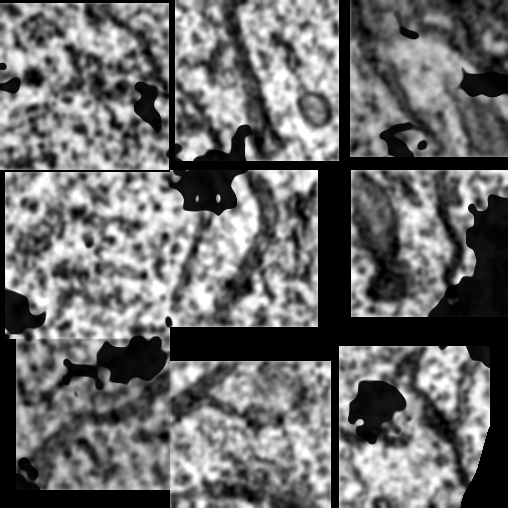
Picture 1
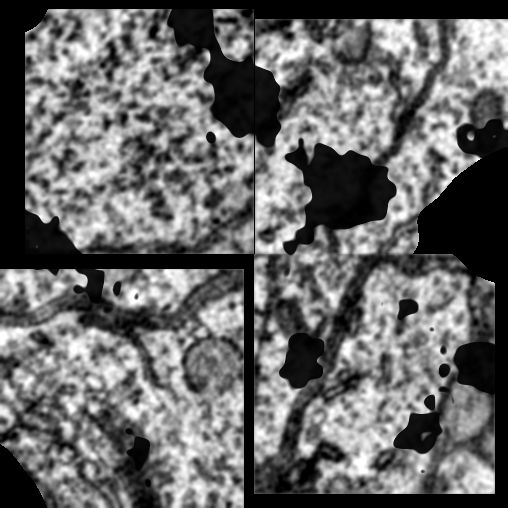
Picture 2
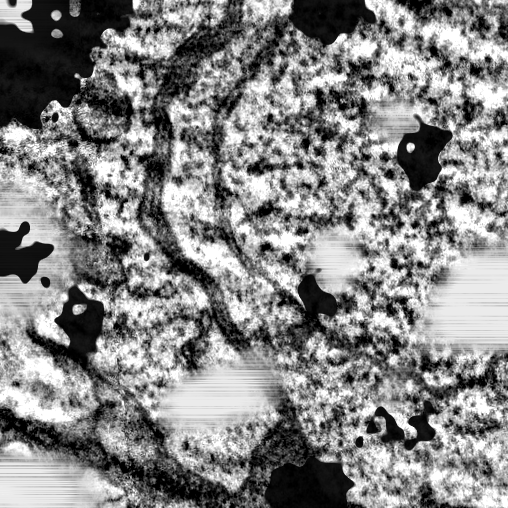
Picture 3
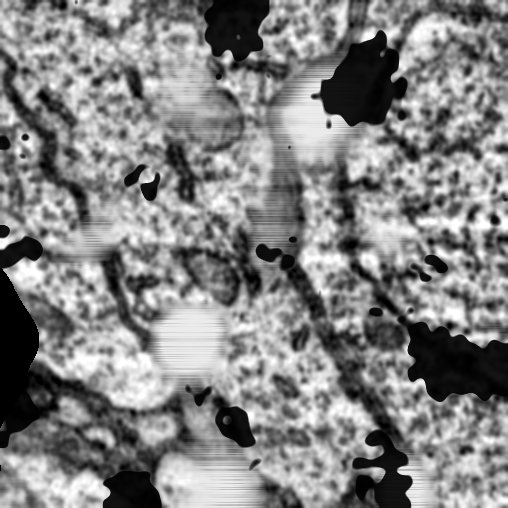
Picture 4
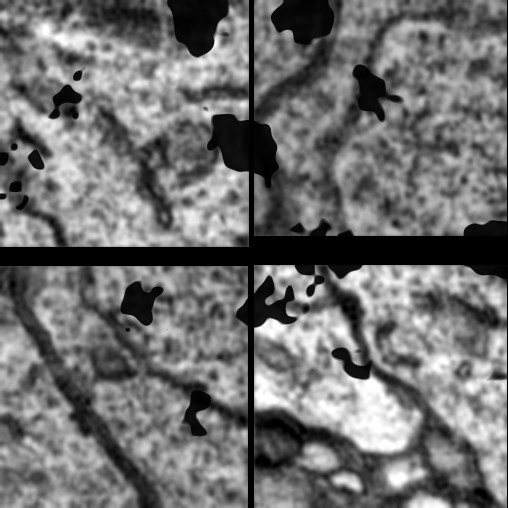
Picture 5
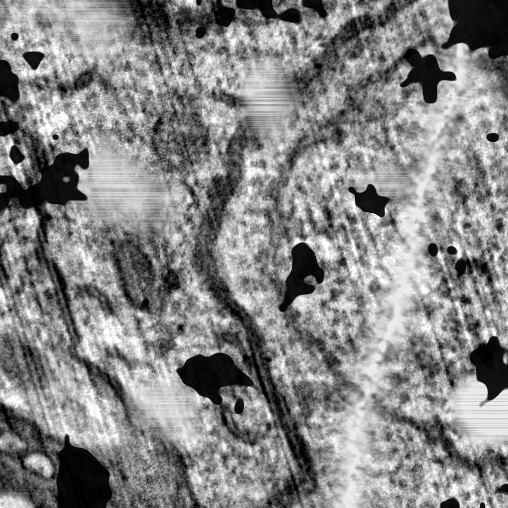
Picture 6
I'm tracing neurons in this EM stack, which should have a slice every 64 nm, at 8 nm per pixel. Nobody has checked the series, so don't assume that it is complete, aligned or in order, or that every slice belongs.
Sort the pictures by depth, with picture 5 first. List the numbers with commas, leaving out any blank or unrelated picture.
5, 4, 2, 3, 6, 1

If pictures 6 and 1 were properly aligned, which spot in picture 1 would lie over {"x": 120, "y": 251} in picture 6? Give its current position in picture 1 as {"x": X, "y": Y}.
{"x": 380, "y": 232}

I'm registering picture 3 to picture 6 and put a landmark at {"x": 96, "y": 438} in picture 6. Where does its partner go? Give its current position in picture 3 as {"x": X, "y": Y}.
{"x": 70, "y": 416}

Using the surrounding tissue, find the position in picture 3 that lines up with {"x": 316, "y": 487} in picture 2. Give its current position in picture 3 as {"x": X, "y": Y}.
{"x": 134, "y": 261}

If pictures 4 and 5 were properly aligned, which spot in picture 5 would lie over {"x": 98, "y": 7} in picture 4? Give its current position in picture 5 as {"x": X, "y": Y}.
{"x": 67, "y": 36}

